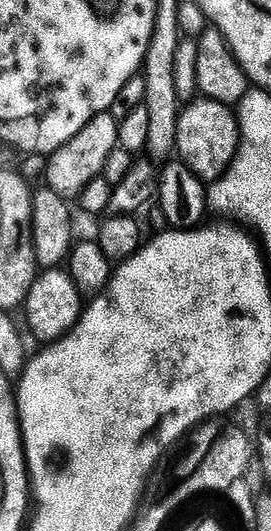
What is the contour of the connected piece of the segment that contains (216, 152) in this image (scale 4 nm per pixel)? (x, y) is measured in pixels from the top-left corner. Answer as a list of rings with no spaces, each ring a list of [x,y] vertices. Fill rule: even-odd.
[[[198,98],[180,111],[174,138],[175,155],[206,182],[217,180],[234,159],[238,148],[238,124],[235,113],[215,100]]]

